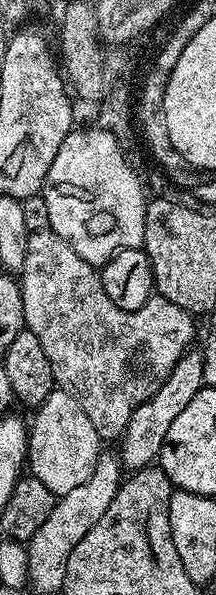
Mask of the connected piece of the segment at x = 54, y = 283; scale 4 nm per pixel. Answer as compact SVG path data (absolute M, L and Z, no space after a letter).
M51 229L34 231L29 234L26 261L23 269L18 272L18 278L22 289L25 328L32 331L34 337L38 337L38 341L42 341L42 349L46 349L46 357L50 357L50 369L56 378L56 387L70 393L70 397L74 397L78 401L78 405L82 405L82 409L86 409L86 417L90 417L90 421L94 421L94 429L98 429L101 440L108 441L112 438L115 440L126 429L134 409L138 409L138 405L142 405L164 384L166 377L170 377L170 371L174 369L174 365L178 365L180 358L193 346L192 338L196 335L197 320L186 309L178 309L178 305L174 305L174 301L166 301L159 297L148 299L146 305L142 305L142 309L133 311L118 309L118 305L114 305L114 301L110 301L110 297L106 297L97 268L91 263L82 261L82 257L78 257L78 253L74 253L74 249L70 249L70 245L65 239L55 235Z

